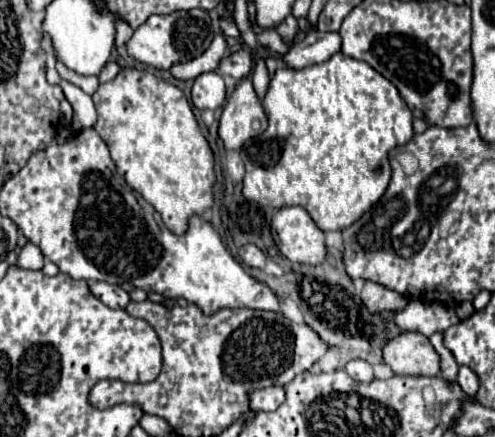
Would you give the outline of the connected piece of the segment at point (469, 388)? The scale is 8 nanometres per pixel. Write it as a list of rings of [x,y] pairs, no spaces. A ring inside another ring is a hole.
[[[465,366],[459,368],[457,382],[459,382],[459,386],[463,388],[465,394],[475,396],[475,392],[477,392],[477,388],[479,388],[479,380],[477,380],[477,376],[475,376],[475,372],[473,372],[471,368],[465,368]]]

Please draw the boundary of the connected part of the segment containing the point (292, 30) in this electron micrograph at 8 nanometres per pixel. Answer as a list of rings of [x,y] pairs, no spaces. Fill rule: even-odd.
[[[287,16],[275,30],[279,32],[279,36],[281,36],[285,42],[293,42],[293,38],[295,38],[295,34],[297,34],[297,20],[295,20],[293,16]]]

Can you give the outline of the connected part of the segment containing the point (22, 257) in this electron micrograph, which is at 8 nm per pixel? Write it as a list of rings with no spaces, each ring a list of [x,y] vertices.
[[[27,242],[21,248],[15,266],[17,268],[29,268],[29,270],[41,270],[43,268],[43,254],[41,254],[41,250],[33,242]]]

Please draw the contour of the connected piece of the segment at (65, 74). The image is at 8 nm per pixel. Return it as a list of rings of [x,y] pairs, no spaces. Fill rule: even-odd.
[[[57,62],[57,72],[61,74],[61,78],[63,80],[67,80],[67,82],[71,82],[71,84],[75,84],[75,86],[79,86],[83,92],[87,92],[87,94],[93,94],[95,90],[97,90],[97,86],[99,86],[99,80],[97,80],[97,76],[79,76],[79,74],[75,74],[75,72],[69,72],[69,68],[65,68],[61,62]]]

